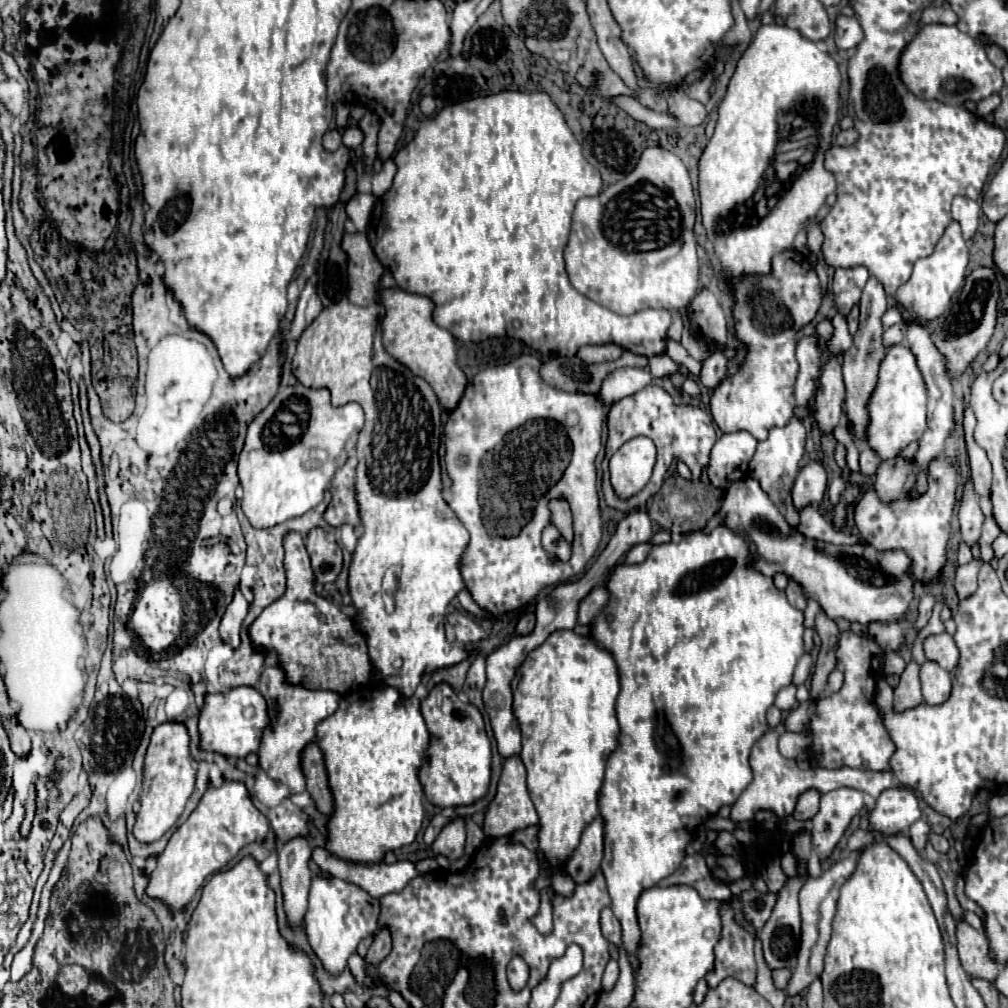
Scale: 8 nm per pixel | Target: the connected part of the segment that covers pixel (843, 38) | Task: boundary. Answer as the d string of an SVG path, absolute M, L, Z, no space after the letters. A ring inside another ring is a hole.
M839 15L835 21L835 45L839 49L853 49L863 39L863 27L859 25L857 17Z

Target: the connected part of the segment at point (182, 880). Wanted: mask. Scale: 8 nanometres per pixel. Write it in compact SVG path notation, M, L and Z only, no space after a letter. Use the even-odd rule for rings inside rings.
M227 779L221 787L209 787L195 811L173 833L165 851L157 857L157 869L149 875L147 893L165 901L173 911L183 909L209 875L223 869L241 847L265 839L267 831L269 821L253 805L245 783Z

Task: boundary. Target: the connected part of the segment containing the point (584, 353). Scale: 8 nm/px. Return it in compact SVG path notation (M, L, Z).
M587 345L577 351L577 357L581 357L585 363L603 363L613 361L623 355L623 349L619 345Z

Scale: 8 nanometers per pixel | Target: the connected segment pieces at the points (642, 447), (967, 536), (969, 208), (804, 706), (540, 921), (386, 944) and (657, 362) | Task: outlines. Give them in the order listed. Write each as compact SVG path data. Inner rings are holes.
M631 439L613 455L609 469L611 469L611 483L621 499L635 495L645 487L655 463L655 445L651 439Z
M967 481L963 487L963 499L959 507L959 523L961 523L961 539L967 545L973 545L979 541L981 525L983 525L983 513L979 509L979 497L975 491L973 481Z
M953 199L953 219L961 225L963 229L963 237L965 241L969 241L975 231L977 231L977 225L979 225L979 213L981 213L981 205L977 201L971 201L971 199Z
M809 699L809 701L801 703L797 709L793 709L789 713L789 717L785 719L787 731L803 731L807 727L807 723L809 723L809 717L813 713L813 707L815 707L815 701Z
M541 891L541 895L545 895L545 899L541 899L541 911L537 913L537 919L533 919L533 923L535 923L535 927L541 933L549 933L553 929L553 923L551 923L551 903L549 903L553 893L551 891Z
M383 927L375 935L375 939L373 939L373 943L371 943L369 951L367 951L365 961L371 963L371 965L381 963L389 953L391 953L391 931L389 931L389 927Z
M655 355L649 359L649 369L651 369L651 377L659 379L659 377L665 377L665 375L671 375L677 371L677 363L669 357L669 355Z

